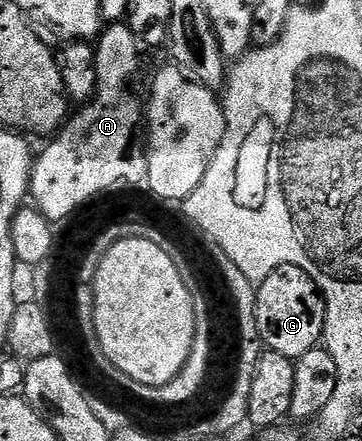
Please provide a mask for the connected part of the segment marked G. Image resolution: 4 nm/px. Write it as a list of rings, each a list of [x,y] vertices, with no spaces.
[[[284,265],[259,282],[256,291],[255,319],[261,344],[268,352],[296,359],[322,344],[325,336],[325,299],[307,271],[294,265]]]

